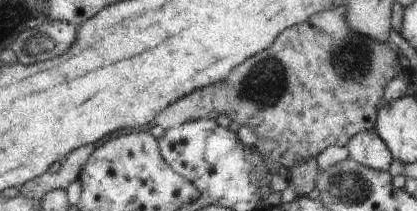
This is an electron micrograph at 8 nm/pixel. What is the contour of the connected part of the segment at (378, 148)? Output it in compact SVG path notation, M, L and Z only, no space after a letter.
M374 130L356 133L345 146L348 157L374 171L387 171L392 163L392 156Z

